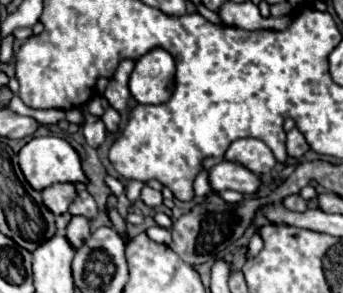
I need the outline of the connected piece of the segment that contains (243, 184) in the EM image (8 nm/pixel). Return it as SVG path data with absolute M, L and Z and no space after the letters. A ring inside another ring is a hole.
M222 161L210 169L210 185L216 191L234 189L240 193L254 195L262 187L262 181L254 171L246 169L244 165L238 165L232 161Z

